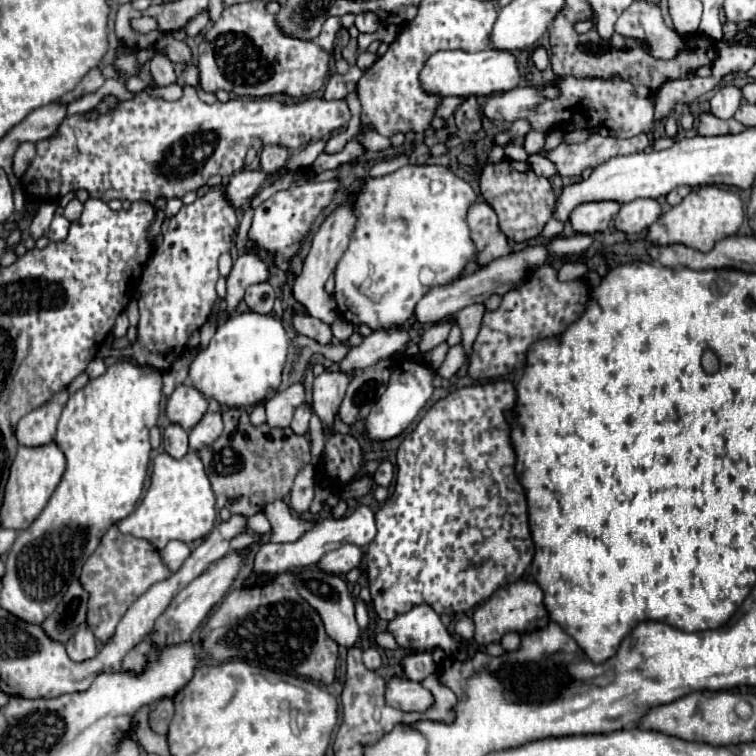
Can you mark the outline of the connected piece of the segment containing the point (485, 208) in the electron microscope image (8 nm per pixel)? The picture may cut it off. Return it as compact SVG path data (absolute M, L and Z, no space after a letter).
M487 203L473 205L469 209L467 223L471 227L471 237L477 245L477 261L481 265L487 265L493 259L509 255L507 237L499 229L497 215Z

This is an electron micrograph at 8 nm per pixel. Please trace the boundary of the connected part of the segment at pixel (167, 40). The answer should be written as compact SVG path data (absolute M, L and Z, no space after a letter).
M161 35L157 45L159 49L167 49L167 55L173 63L189 63L193 53L191 53L191 47L185 43L185 41L177 41L173 39L173 35Z

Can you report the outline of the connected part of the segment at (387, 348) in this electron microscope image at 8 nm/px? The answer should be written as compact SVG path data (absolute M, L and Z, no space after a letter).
M377 329L369 337L361 341L361 345L353 347L347 357L339 363L341 371L349 371L349 377L353 377L359 369L371 367L379 363L381 359L389 359L397 351L403 349L403 345L409 341L409 333L399 329Z

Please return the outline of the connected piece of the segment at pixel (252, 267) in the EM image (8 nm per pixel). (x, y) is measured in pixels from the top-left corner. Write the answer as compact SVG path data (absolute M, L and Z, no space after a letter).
M247 251L237 257L233 263L231 275L227 277L227 307L233 311L243 299L243 293L249 285L269 279L269 263L261 259L257 251Z

